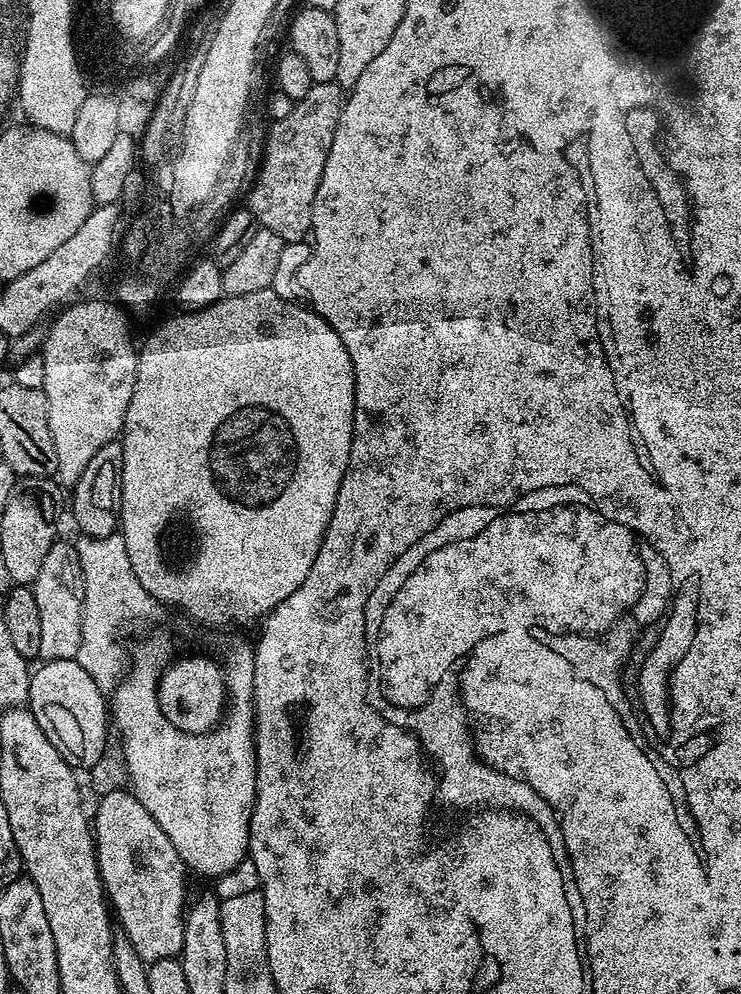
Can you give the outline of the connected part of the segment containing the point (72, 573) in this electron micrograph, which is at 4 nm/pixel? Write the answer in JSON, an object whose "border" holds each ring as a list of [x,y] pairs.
{"border":[[[64,538],[50,546],[38,578],[30,585],[34,602],[38,602],[38,650],[39,659],[75,660],[82,643],[84,584],[82,565],[75,543],[67,544]]]}

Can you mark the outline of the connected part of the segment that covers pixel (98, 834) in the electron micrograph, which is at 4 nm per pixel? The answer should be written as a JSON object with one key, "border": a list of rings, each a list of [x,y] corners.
{"border":[[[119,788],[113,792],[103,793],[96,804],[94,812],[94,839],[96,842],[96,861],[100,867],[100,881],[104,884],[104,895],[118,919],[119,927],[130,934],[130,942],[134,942],[134,950],[149,962],[153,960],[171,960],[179,957],[182,950],[182,936],[186,919],[186,896],[188,880],[184,877],[186,865],[178,858],[178,850],[174,850],[170,838],[150,813],[146,806],[138,802],[138,798],[130,790]]]}

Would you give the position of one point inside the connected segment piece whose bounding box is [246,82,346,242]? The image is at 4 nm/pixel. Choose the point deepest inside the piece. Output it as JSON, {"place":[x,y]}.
{"place":[295,149]}

